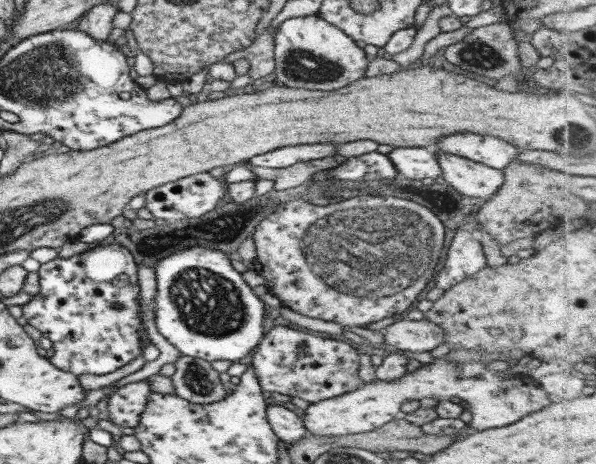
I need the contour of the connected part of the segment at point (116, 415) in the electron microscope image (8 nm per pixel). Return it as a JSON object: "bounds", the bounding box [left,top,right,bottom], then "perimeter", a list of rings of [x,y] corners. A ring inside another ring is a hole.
{"bounds":[97,380,151,428],"perimeter":[[[147,380],[117,389],[97,411],[117,426],[135,428],[146,409],[151,385]]]}

